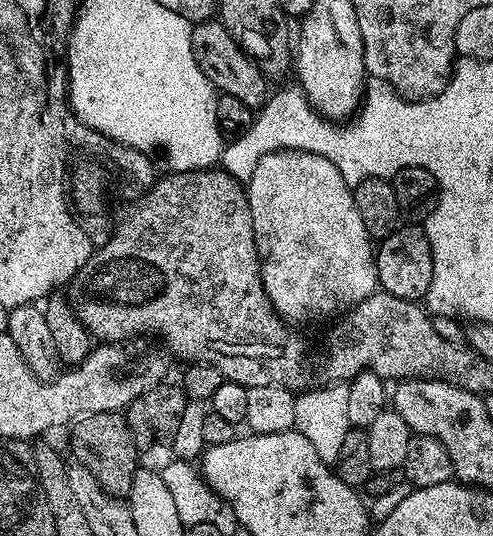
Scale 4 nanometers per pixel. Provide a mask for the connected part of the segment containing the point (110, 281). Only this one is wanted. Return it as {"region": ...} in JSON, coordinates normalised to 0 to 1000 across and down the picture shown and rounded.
{"region":[[[404,317],[400,321],[345,321],[343,325],[337,325],[337,330],[333,330],[331,336],[329,330],[314,334],[312,341],[302,345],[298,358],[304,360],[300,360],[298,366],[284,368],[280,382],[258,399],[256,412],[252,412],[247,420],[241,416],[237,424],[233,424],[225,437],[223,450],[215,457],[201,461],[197,468],[185,476],[183,487],[174,491],[156,511],[152,511],[148,522],[144,522],[138,532],[138,552],[148,565],[150,584],[158,588],[166,606],[181,616],[185,629],[197,631],[207,638],[254,638],[266,631],[280,631],[290,623],[296,623],[288,619],[323,619],[325,625],[337,627],[339,646],[345,647],[357,662],[394,662],[391,670],[396,674],[416,675],[430,683],[438,683],[450,694],[456,707],[479,713],[481,716],[491,716],[499,724],[517,724],[519,720],[560,720],[562,716],[570,716],[574,724],[586,724],[590,728],[627,726],[633,715],[629,715],[629,672],[621,666],[621,642],[609,629],[588,627],[580,612],[584,608],[574,601],[574,595],[564,590],[560,580],[556,580],[556,575],[550,571],[546,549],[535,541],[535,534],[531,532],[531,494],[527,491],[523,461],[515,450],[515,422],[511,418],[511,399],[507,397],[507,386],[503,384],[497,349],[493,349],[477,328],[465,328],[454,317]]]}

